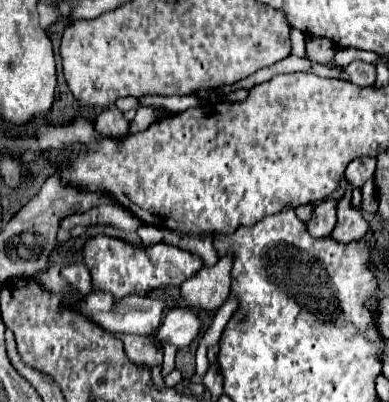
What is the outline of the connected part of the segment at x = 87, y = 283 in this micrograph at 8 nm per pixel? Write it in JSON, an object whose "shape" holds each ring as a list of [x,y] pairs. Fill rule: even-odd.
{"shape":[[[68,265],[62,267],[62,277],[74,287],[78,289],[82,295],[84,293],[92,293],[92,277],[88,273],[88,269],[84,265]]]}

